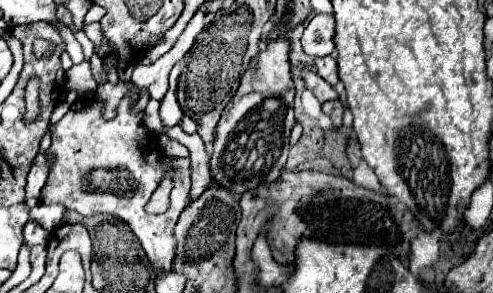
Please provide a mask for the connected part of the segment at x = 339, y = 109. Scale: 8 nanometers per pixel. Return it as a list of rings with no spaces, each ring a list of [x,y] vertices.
[[[337,99],[337,101],[325,101],[325,103],[323,103],[323,111],[333,119],[333,125],[335,125],[335,127],[341,127],[345,107],[343,107],[343,103],[341,103],[339,99]]]

